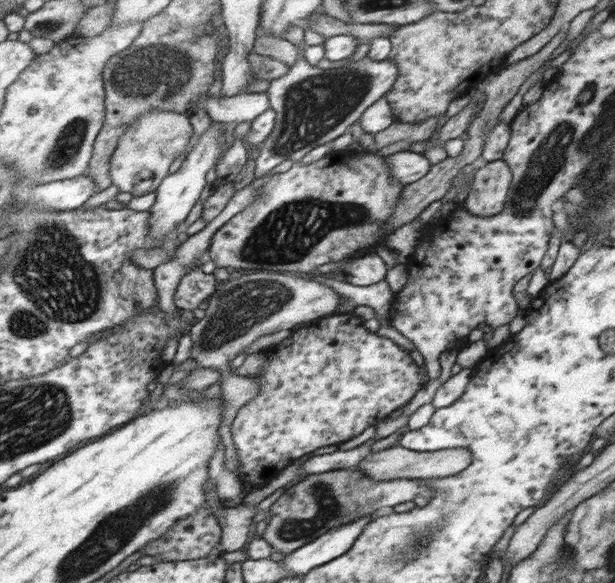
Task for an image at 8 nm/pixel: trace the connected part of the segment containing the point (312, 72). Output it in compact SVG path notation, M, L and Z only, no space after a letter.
M300 56L289 66L287 74L271 80L266 90L270 110L273 110L276 116L269 136L257 146L259 152L257 157L253 159L254 178L269 174L269 170L273 170L275 166L279 166L285 160L299 160L303 154L313 150L313 146L321 146L329 140L341 137L341 134L347 130L347 126L359 118L359 114L362 114L368 106L379 100L383 94L385 95L392 88L397 76L397 65L390 62L390 59L371 61L365 56L337 68L319 69L311 66Z

